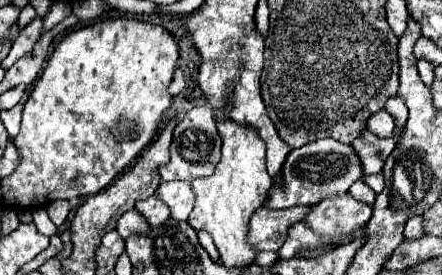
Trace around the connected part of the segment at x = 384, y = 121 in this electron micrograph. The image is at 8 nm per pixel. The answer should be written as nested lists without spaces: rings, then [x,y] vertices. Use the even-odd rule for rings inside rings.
[[[378,111],[368,119],[368,129],[378,137],[388,137],[394,131],[394,117],[388,111]]]

